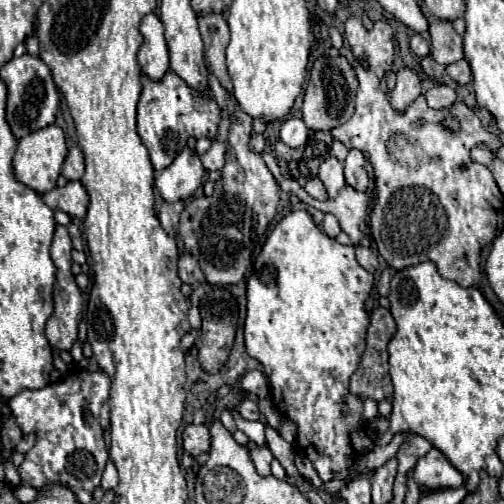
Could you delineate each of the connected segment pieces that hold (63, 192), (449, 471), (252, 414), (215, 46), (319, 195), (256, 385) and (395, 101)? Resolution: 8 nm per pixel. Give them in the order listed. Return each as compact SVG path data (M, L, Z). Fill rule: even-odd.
M78 180L68 182L64 188L54 188L48 194L44 194L42 198L50 208L60 208L62 212L66 212L72 218L84 218L88 204L90 204L88 192L84 190L84 186Z
M432 448L426 456L416 462L414 468L414 482L418 488L424 490L448 490L464 486L462 474L446 460L446 456Z
M242 398L242 402L238 404L236 410L240 412L240 416L242 416L244 420L258 420L258 418L260 418L258 404L256 404L256 400L252 400L252 398Z
M218 12L198 14L198 24L200 24L200 34L204 40L206 58L210 62L210 68L216 74L216 78L220 80L220 84L232 92L232 82L228 78L226 64L224 64L224 50L230 40L228 24L226 24L224 16Z
M312 178L312 180L304 186L304 190L306 190L312 198L316 198L316 200L326 200L326 190L324 190L324 184L320 182L320 178Z
M250 370L242 376L240 380L242 390L256 396L256 398L268 398L270 396L270 388L268 388L268 378L260 372L260 370Z
M404 66L396 72L396 88L390 92L390 102L396 110L404 110L406 106L410 106L420 94L422 94L422 86L420 86L420 78L418 74Z

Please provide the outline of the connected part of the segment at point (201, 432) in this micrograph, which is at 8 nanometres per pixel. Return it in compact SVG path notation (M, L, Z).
M190 424L186 426L184 434L182 434L182 440L184 440L184 450L196 458L200 454L206 454L210 450L210 434L208 434L208 428L202 424L202 426L196 426L196 424Z

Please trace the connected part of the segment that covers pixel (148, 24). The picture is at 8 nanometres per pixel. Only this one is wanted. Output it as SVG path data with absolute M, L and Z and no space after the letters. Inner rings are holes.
M146 14L138 26L142 34L142 46L138 52L138 64L152 80L160 80L168 70L168 46L164 40L164 28L156 14Z

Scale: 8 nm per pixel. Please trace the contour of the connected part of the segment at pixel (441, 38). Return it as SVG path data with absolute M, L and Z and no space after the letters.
M432 22L430 36L432 36L432 58L438 64L448 66L464 58L462 36L454 30L450 22Z

